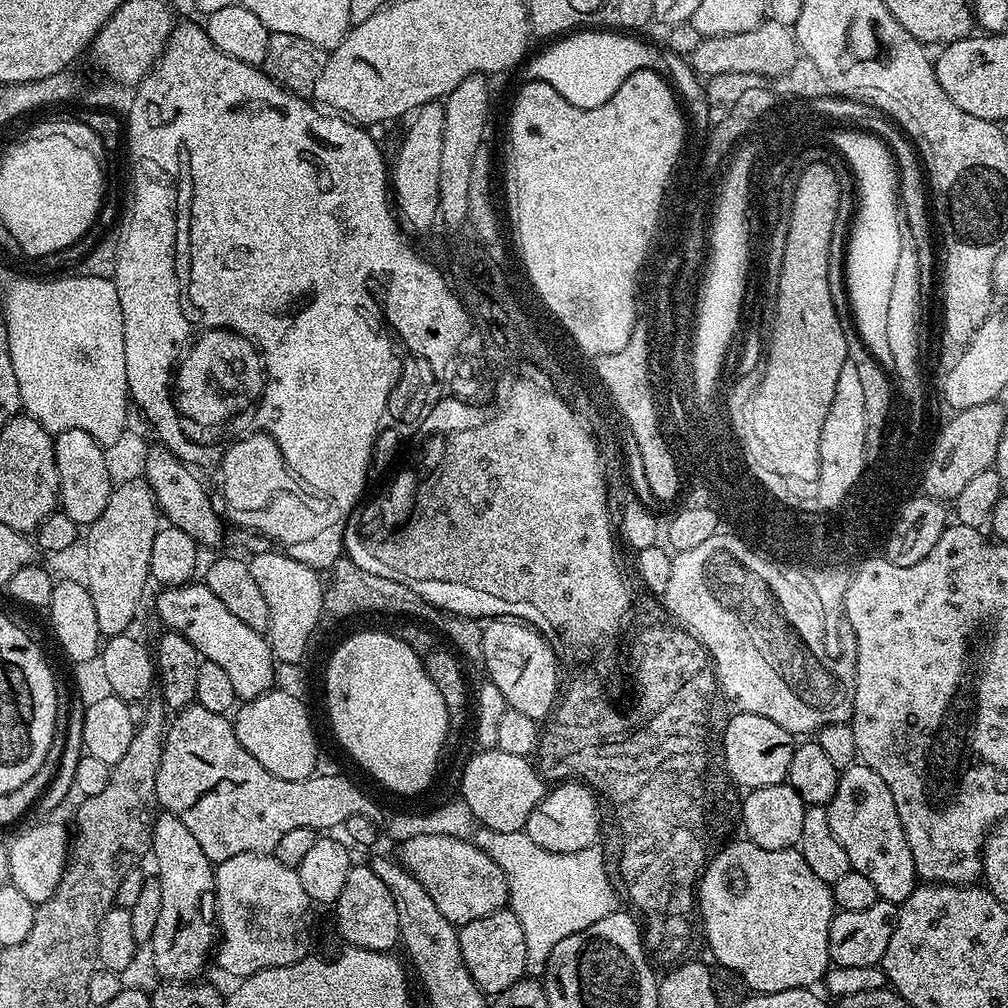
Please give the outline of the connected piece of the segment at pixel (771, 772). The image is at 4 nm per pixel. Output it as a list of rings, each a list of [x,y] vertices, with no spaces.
[[[737,711],[728,721],[724,738],[725,766],[733,784],[751,790],[785,783],[794,751],[792,740],[793,733],[782,730],[778,722],[770,722],[770,718],[762,718],[758,714]]]

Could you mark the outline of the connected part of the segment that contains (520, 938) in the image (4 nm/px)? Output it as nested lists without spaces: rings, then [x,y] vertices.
[[[511,907],[499,908],[486,918],[474,918],[474,922],[459,929],[460,949],[466,970],[476,985],[486,994],[495,994],[525,979],[526,934],[522,934],[522,922],[512,913]]]

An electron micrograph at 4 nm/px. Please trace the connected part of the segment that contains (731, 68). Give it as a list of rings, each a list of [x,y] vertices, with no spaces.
[[[765,18],[754,30],[746,30],[746,34],[703,37],[697,49],[690,55],[692,71],[701,78],[718,74],[779,78],[788,74],[797,59],[798,49],[793,29],[769,18]]]

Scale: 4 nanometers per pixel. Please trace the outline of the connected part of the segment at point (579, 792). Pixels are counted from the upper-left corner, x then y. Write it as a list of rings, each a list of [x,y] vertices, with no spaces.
[[[560,782],[553,790],[545,791],[544,797],[534,806],[523,831],[551,852],[570,854],[586,850],[597,843],[596,835],[600,832],[600,808],[596,805],[598,796],[595,791],[583,782]]]

